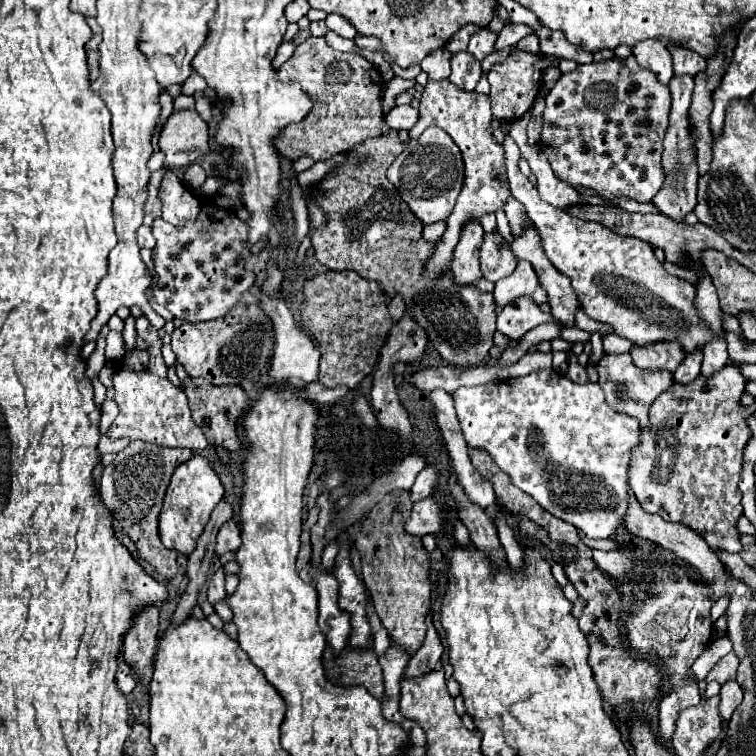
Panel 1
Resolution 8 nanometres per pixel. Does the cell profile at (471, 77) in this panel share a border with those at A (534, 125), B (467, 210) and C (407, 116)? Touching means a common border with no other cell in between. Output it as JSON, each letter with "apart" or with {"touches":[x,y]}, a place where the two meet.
{"A":"apart","B":{"touches":[457,88]},"C":"apart"}

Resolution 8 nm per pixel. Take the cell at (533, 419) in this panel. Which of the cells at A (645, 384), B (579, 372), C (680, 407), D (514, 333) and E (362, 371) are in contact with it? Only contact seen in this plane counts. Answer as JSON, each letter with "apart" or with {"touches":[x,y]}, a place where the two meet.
{"A":{"touches":[617,410]},"B":{"touches":[575,381]},"C":{"touches":[629,459]},"D":"apart","E":"apart"}

